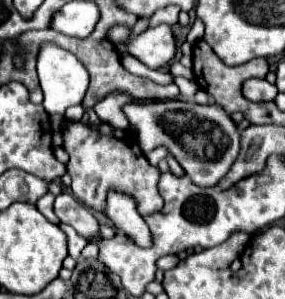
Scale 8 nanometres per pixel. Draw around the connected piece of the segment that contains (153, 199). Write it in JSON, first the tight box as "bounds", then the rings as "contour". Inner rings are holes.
{"bounds":[64,121,163,215],"contour":[[[68,121],[64,125],[64,149],[70,155],[68,173],[72,175],[72,193],[86,207],[104,213],[106,193],[120,191],[136,201],[138,213],[146,215],[163,207],[163,199],[158,193],[160,169],[152,167],[138,147],[136,137],[128,131],[118,131],[108,123],[84,125],[80,121]]]}

